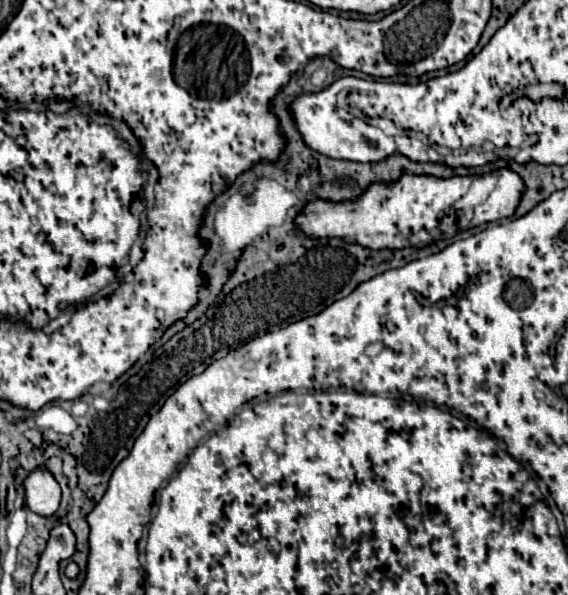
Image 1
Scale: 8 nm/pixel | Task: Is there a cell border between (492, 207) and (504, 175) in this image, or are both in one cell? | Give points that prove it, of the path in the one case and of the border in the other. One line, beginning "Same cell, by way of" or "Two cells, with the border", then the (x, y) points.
Same cell, by way of (505, 191)

